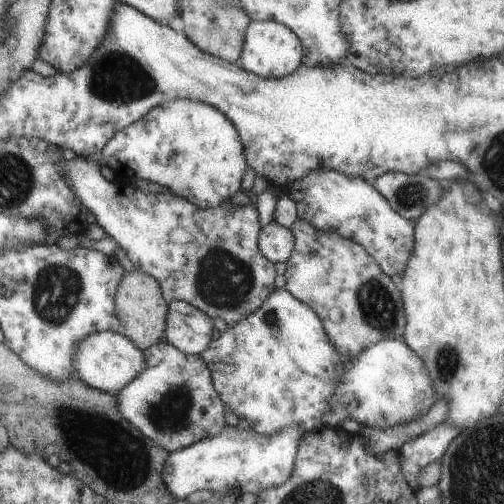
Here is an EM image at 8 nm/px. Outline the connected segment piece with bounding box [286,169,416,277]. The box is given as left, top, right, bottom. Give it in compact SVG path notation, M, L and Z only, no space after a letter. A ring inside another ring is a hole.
M320 169L305 174L286 194L296 203L297 215L317 229L338 233L345 239L363 246L388 277L402 276L414 248L416 223L404 218L388 204L373 183L357 176L344 175L337 170Z

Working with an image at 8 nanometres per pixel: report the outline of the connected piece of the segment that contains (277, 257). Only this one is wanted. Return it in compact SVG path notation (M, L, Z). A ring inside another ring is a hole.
M272 221L260 229L257 243L264 258L271 260L274 264L286 263L293 253L294 237L289 228Z

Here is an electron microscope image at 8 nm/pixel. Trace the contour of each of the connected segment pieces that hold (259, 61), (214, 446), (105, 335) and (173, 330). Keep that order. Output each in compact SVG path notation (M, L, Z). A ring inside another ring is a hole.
M252 21L245 32L238 65L258 76L277 79L292 74L302 65L303 56L302 43L293 30L276 21Z
M230 425L223 426L217 435L199 440L168 455L161 474L166 490L173 496L174 500L185 499L189 494L203 490L230 493L236 496L246 492L257 495L262 490L281 485L290 478L303 434L304 432L298 425L284 427L274 435L261 435L253 430L239 430Z
M109 330L90 333L77 342L73 365L76 378L92 388L110 394L116 394L147 367L141 348L128 340L125 335Z
M180 299L169 302L163 336L184 354L204 352L212 340L212 330L213 318L203 310Z

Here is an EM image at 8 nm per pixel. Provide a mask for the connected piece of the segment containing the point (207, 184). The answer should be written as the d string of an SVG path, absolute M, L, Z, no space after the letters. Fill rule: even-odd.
M177 98L155 106L136 122L119 130L102 147L102 162L115 173L124 172L132 178L156 182L169 192L184 197L194 206L207 209L217 207L241 190L241 180L249 167L244 156L244 145L233 122L212 105L192 99Z

